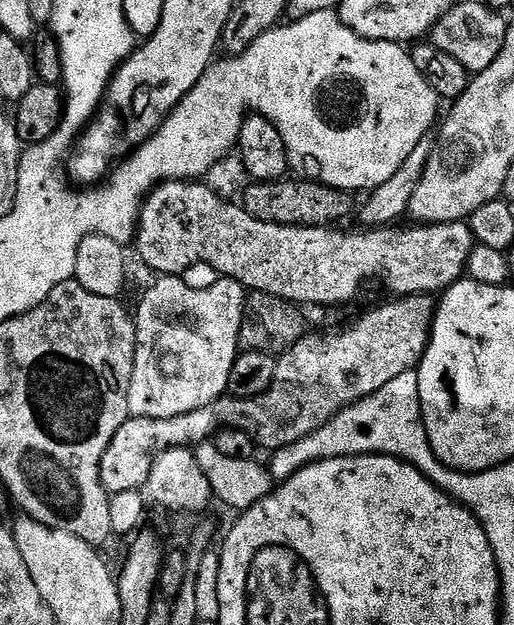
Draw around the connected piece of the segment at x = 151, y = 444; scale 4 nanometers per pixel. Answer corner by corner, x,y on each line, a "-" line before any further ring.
429,294
402,296
390,301
390,304
381,304
378,308
363,313
350,328
341,328
338,332
310,331
299,342
295,342
295,346
291,346
277,357
275,378
262,396
243,400
239,396
226,394
220,400
211,402
199,410
191,410
175,418
132,417
127,422
123,422
123,426
119,426
119,434
111,438
111,446
107,446
107,454
103,454
101,463
103,486
112,495
144,489
149,483
151,466
155,466
155,458
159,458
159,454
163,454
168,448
189,448
204,444
223,428
238,428
241,432
245,432
258,449
276,450
283,446
291,446
313,435
323,426
327,426
327,422
331,422
331,418
338,416
347,406
358,404
363,398
375,394
375,390
383,390
383,386
399,378
399,374
414,371
421,363
426,346
429,345
435,311
434,297

